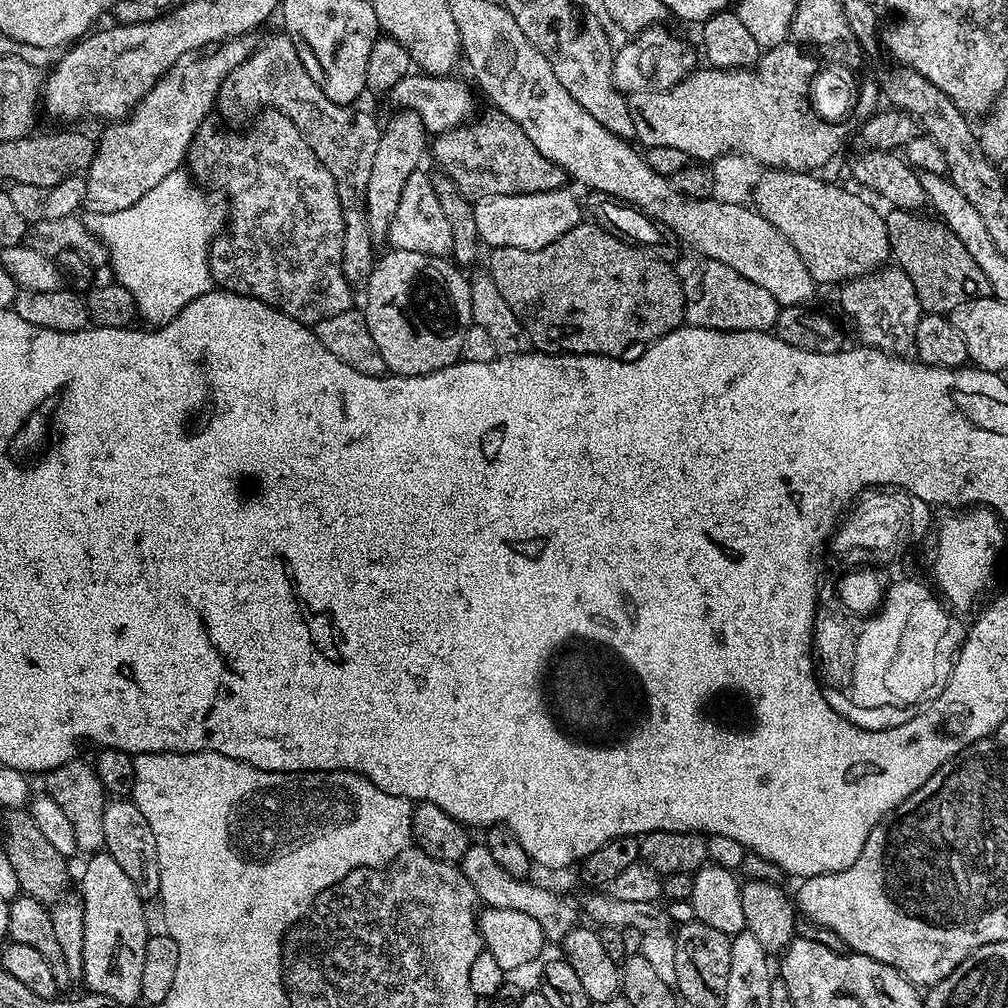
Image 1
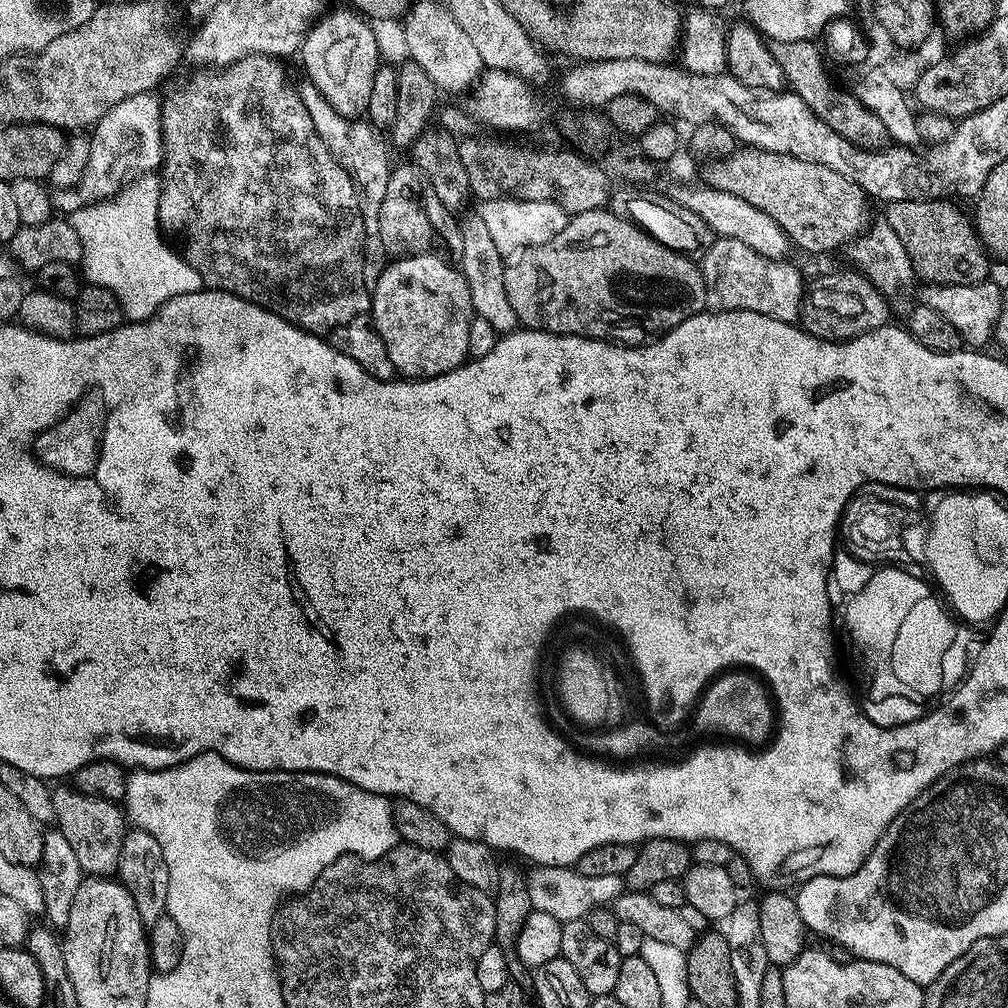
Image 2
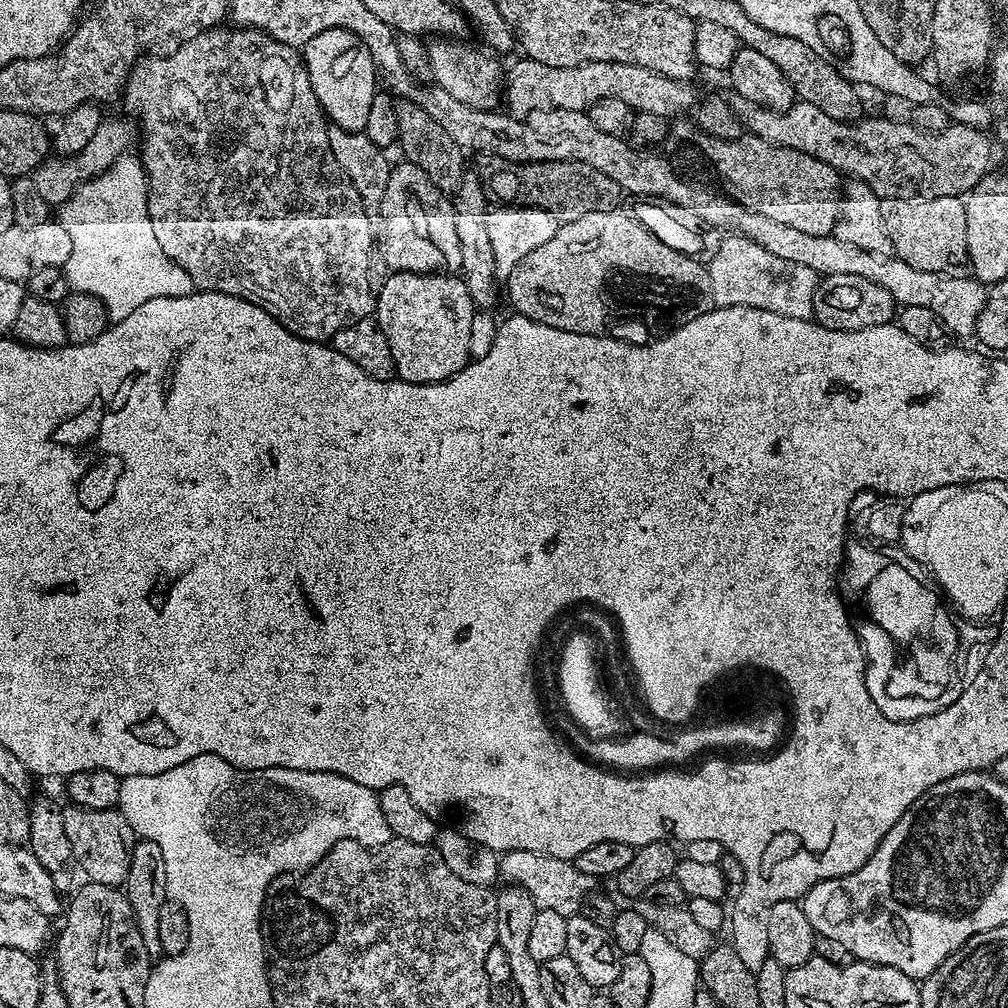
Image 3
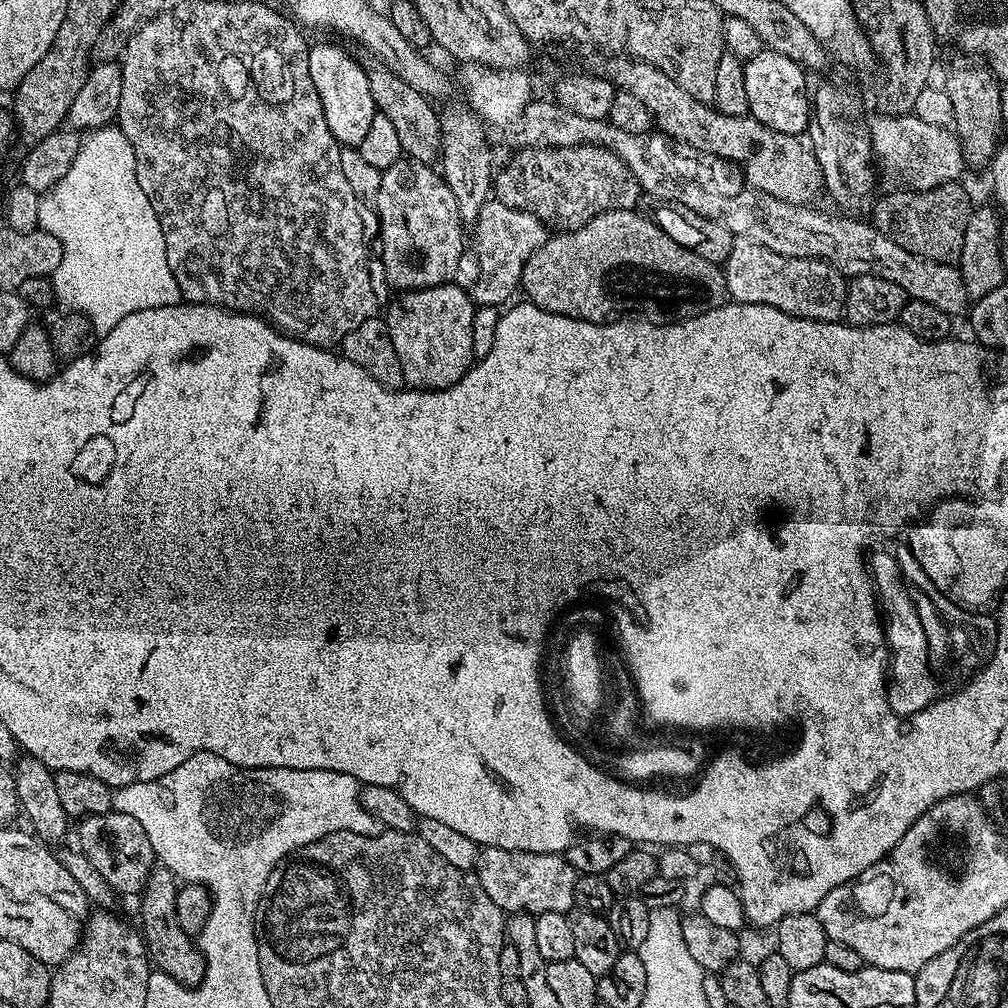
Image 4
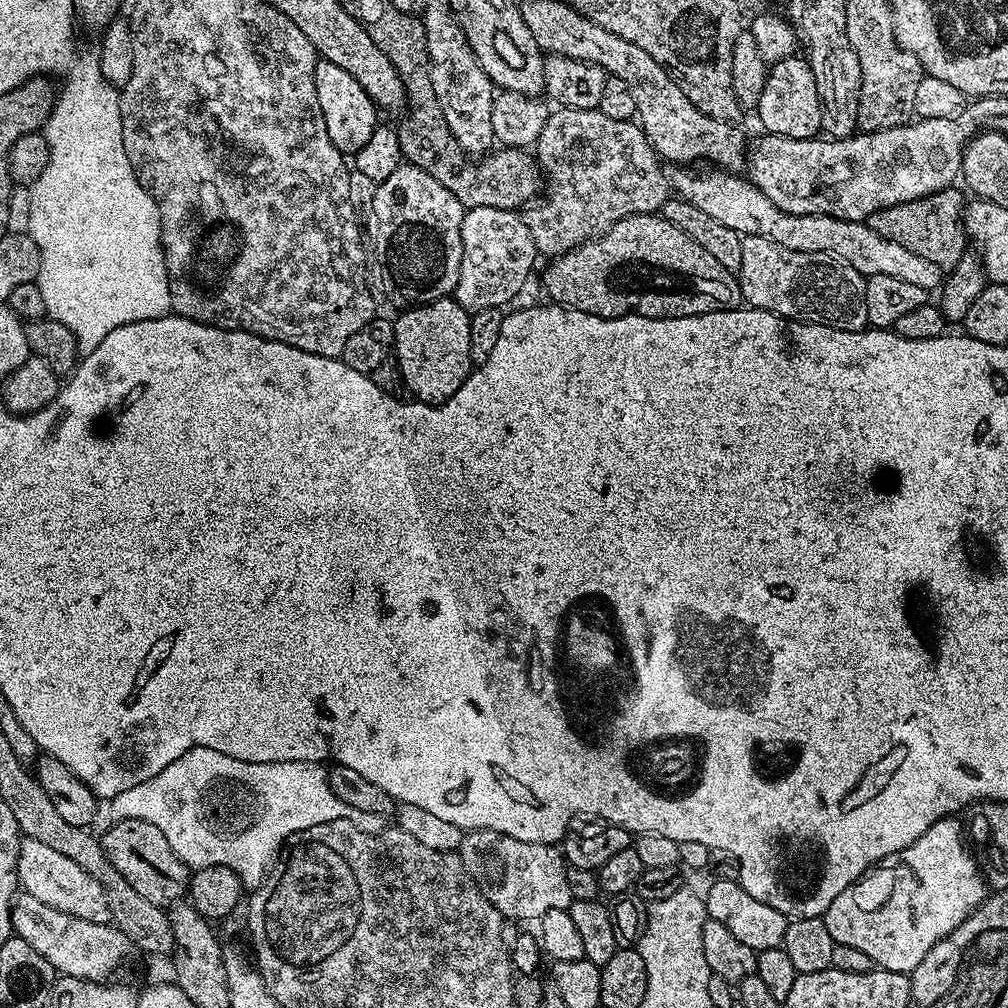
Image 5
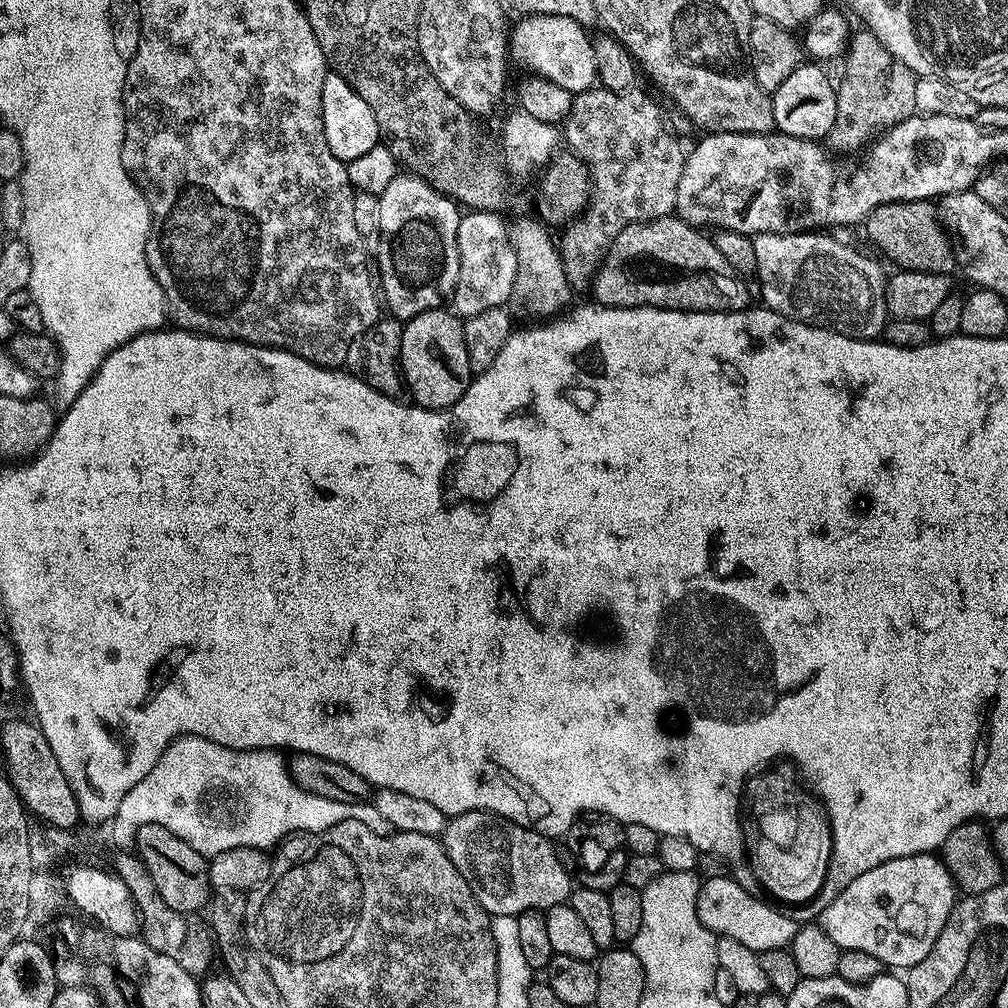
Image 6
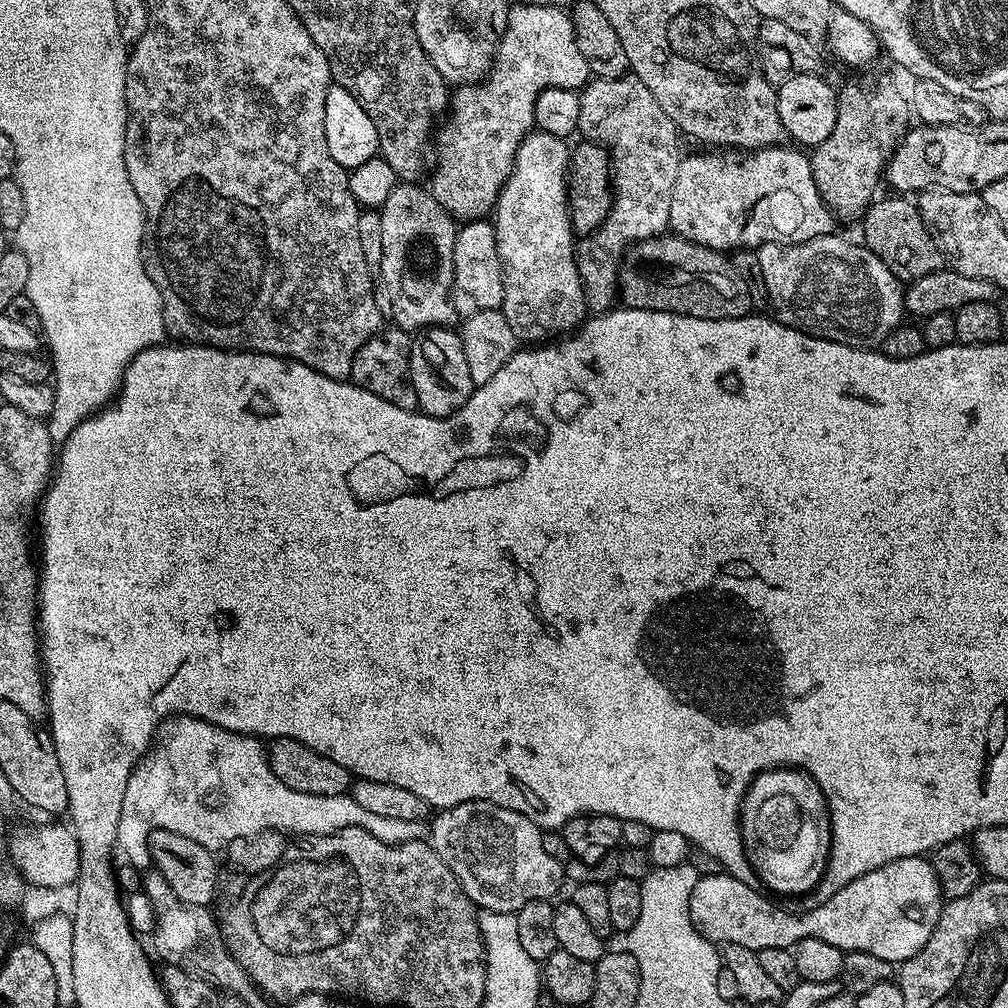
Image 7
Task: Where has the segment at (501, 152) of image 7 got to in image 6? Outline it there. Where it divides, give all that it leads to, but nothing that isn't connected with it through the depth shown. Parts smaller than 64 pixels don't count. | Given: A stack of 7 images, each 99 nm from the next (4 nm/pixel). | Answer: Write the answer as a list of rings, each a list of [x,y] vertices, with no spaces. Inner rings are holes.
[[[525,16],[521,24],[510,32],[510,50],[520,60],[529,64],[535,75],[562,86],[570,93],[587,92],[597,83],[593,37],[588,37],[583,27],[565,16]]]

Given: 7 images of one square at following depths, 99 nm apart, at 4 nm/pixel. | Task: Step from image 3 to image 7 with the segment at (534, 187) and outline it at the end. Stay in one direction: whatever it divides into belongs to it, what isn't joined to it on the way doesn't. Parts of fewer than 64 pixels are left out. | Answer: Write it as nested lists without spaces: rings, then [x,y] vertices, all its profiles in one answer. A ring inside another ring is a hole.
[[[625,74],[613,80],[589,79],[580,92],[580,127],[581,137],[592,142],[599,142],[610,153],[610,171],[614,199],[608,217],[600,223],[591,236],[583,237],[575,245],[576,265],[580,281],[584,283],[584,298],[593,313],[607,312],[617,303],[620,283],[620,264],[624,254],[637,240],[649,240],[652,236],[663,236],[669,231],[670,198],[674,198],[674,182],[678,182],[678,166],[682,159],[680,152],[681,133],[676,121],[671,120],[658,106],[654,94],[637,76]]]

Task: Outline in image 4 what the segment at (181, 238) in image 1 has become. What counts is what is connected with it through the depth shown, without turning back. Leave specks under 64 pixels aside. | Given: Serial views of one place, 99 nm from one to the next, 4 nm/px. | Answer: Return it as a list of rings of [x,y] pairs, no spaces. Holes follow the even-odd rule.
[[[118,126],[93,128],[81,139],[80,149],[66,174],[48,192],[38,206],[40,228],[54,234],[62,242],[62,262],[50,279],[57,301],[63,307],[81,312],[94,321],[97,329],[118,326],[126,314],[181,303],[178,282],[166,262],[166,242],[158,214],[150,206],[150,198],[138,186],[134,150]]]

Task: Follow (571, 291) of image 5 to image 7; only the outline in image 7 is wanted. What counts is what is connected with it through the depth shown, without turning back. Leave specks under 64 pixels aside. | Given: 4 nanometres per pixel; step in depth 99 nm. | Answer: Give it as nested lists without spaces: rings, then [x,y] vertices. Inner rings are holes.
[[[675,234],[637,240],[620,264],[618,296],[627,307],[673,312],[690,318],[729,320],[753,311],[747,282],[725,253],[690,242]]]

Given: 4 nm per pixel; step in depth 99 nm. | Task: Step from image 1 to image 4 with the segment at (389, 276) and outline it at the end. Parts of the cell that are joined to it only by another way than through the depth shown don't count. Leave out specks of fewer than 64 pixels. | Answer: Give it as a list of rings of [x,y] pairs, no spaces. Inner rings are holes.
[[[449,282],[447,284],[439,284],[433,288],[419,288],[413,292],[400,292],[398,298],[388,308],[386,319],[388,322],[388,329],[390,330],[390,338],[394,342],[394,351],[398,354],[398,362],[402,362],[402,374],[404,375],[405,385],[411,386],[416,390],[439,390],[442,388],[449,388],[458,383],[469,368],[474,363],[474,338],[472,337],[472,323],[474,322],[474,314],[477,310],[477,305],[474,303],[471,295],[467,291],[464,292],[456,285],[456,282]]]

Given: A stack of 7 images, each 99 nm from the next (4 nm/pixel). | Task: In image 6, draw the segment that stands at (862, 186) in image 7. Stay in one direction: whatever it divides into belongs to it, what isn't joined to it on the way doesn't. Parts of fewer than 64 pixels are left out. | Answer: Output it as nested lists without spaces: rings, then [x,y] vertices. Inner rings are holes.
[[[867,30],[851,33],[843,60],[844,78],[838,82],[836,117],[834,126],[828,131],[826,144],[837,153],[848,154],[844,152],[863,149],[898,122],[917,115],[914,86],[918,78],[905,64],[895,60],[890,50],[886,50],[876,35]]]

